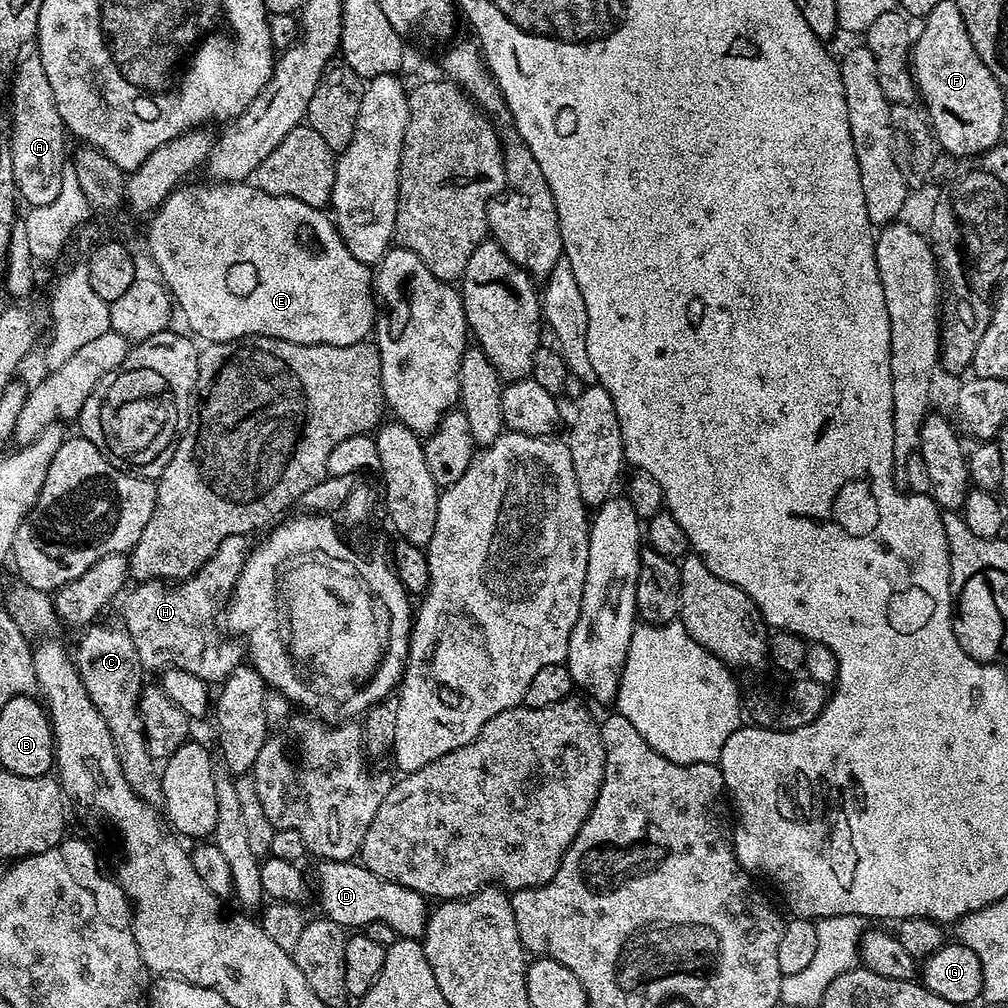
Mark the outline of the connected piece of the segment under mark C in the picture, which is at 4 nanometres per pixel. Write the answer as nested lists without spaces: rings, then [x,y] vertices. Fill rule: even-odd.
[[[93,623],[83,629],[84,637],[81,638],[76,652],[74,648],[76,668],[86,686],[86,694],[90,694],[90,702],[94,702],[98,714],[102,714],[110,730],[110,736],[114,738],[116,753],[126,774],[126,782],[130,782],[132,789],[147,804],[163,805],[161,769],[157,760],[150,754],[144,737],[144,724],[140,721],[140,692],[146,686],[145,666],[138,658],[138,650],[134,650],[130,634],[123,626],[111,628],[108,624],[100,623]]]

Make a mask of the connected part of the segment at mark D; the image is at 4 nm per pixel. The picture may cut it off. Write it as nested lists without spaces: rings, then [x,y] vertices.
[[[320,860],[317,863],[316,868],[316,884],[314,880],[314,892],[320,895],[320,908],[325,917],[327,919],[333,920],[334,922],[338,922],[342,925],[346,930],[363,930],[370,922],[386,922],[386,926],[390,926],[396,931],[397,937],[400,938],[420,938],[424,935],[424,927],[428,924],[428,914],[430,911],[430,904],[425,897],[418,895],[414,890],[410,890],[406,886],[398,886],[394,882],[390,882],[389,880],[383,880],[382,878],[378,878],[378,874],[374,874],[369,868],[364,867],[363,864],[359,862],[353,862],[352,860]]]

